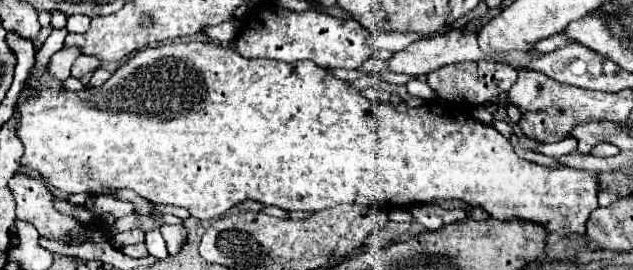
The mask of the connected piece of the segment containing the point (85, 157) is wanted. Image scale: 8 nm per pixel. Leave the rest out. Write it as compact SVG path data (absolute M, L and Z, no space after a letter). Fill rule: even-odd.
M180 42L180 44L164 44L164 46L156 46L156 48L146 48L146 50L140 50L140 52L136 52L136 54L134 54L134 56L130 56L130 58L128 58L128 60L126 60L126 62L124 62L124 64L122 64L122 66L118 66L118 70L116 70L116 72L114 72L114 74L112 74L112 76L110 76L110 78L108 78L108 80L106 80L106 84L104 84L104 86L100 86L100 88L84 88L84 90L82 90L82 92L70 92L70 90L60 90L60 92L54 92L54 90L42 90L42 92L38 92L38 90L34 90L34 96L36 96L36 98L32 98L32 100L24 100L24 96L26 96L26 94L30 94L30 90L28 90L28 88L24 88L24 90L22 90L22 92L20 92L20 98L18 98L18 108L20 108L20 114L22 114L22 118L20 118L20 122L18 122L18 134L20 134L20 140L22 140L22 142L24 142L24 148L26 148L26 152L24 152L24 158L22 158L22 166L28 166L28 168L30 168L30 170L32 170L32 172L34 172L34 174L38 174L38 176L40 176L40 178L44 178L44 180L46 180L46 182L48 182L48 184L50 184L50 186L52 186L52 188L56 188L56 190L58 190L58 192L66 192L66 194L78 194L78 192L86 192L86 194L100 194L100 192L102 192L102 188L130 188L130 190L134 190L134 192L136 192L136 194L138 194L138 196L142 196L142 198L146 198L146 200L150 200L150 202L158 202L158 204L174 204L174 206L182 206L182 208L186 208L186 210L188 210L188 212L190 212L190 216L194 216L194 218L196 218L196 220L212 220L212 218L220 218L220 216L224 216L224 214L226 214L226 212L228 212L228 210L230 210L230 208L234 208L234 206L236 206L236 204L240 204L240 202L244 202L244 200L256 200L256 202L260 202L260 204L274 204L274 206L280 206L280 208L284 208L284 210L324 210L324 208L332 208L332 206L338 206L338 204L368 204L368 206L384 206L384 208L396 208L396 206L408 206L408 204L424 204L424 202L432 202L432 200L438 200L438 198L458 198L458 200L462 200L462 202L466 202L466 204L470 204L470 206L480 206L480 208L484 208L484 210L486 210L486 212L488 212L488 214L490 214L490 216L494 216L494 218L500 218L500 220L508 220L508 218L522 218L522 220L532 220L532 222L540 222L540 224L542 224L542 226L546 226L546 230L550 230L550 232L556 232L556 234L560 234L560 236L568 236L568 234L570 234L570 236L582 236L582 234L584 234L584 232L586 232L586 220L588 220L588 216L590 216L590 214L592 214L592 210L596 210L596 208L598 208L598 192L600 192L600 190L602 190L602 182L600 182L600 176L602 176L602 172L590 172L590 170L576 170L576 168L570 168L570 166L556 166L556 168L548 168L548 166L540 166L540 164L536 164L536 162L528 162L528 160L522 160L522 158L518 158L518 156L516 156L516 152L514 152L514 150L512 150L512 144L510 144L510 142L508 142L508 138L504 138L504 136L502 136L502 134L500 134L500 132L498 132L498 130L496 130L496 128L494 128L494 126L488 126L488 124L482 124L482 122L478 122L478 120L474 120L474 118L470 118L470 116L466 116L466 114L462 114L462 112L456 112L456 110L452 110L452 108L448 108L448 106L440 106L440 104L424 104L424 106L420 106L420 108L406 108L406 110L404 110L404 112L400 112L400 110L398 110L398 106L394 106L394 104L392 104L392 102L388 102L388 100L386 100L386 102L372 102L372 100L368 100L368 98L366 98L366 96L364 96L364 92L360 92L360 90L358 90L358 88L354 88L354 86L352 86L352 84L350 84L350 82L348 82L348 80L340 80L340 78L336 78L336 76L332 76L332 74L330 74L330 72L328 72L328 70L326 70L326 68L322 68L322 66L318 66L318 64L314 64L314 62L310 62L310 60L300 60L300 62L290 62L290 64L288 64L288 62L282 62L282 60L260 60L260 58L254 58L254 60L252 60L252 58L244 58L244 56L240 56L240 54L234 54L234 50L230 50L230 48L224 48L224 46L216 46L216 44L200 44L200 42L190 42L190 44L184 44L184 42ZM156 82L162 82L162 84L166 84L166 86L170 86L170 88L168 88L168 90L164 90L164 86L162 86L162 88L156 88L156 86L158 86L158 84L156 84ZM174 102L180 102L180 106L178 106L178 108L172 108L172 104L174 104Z

